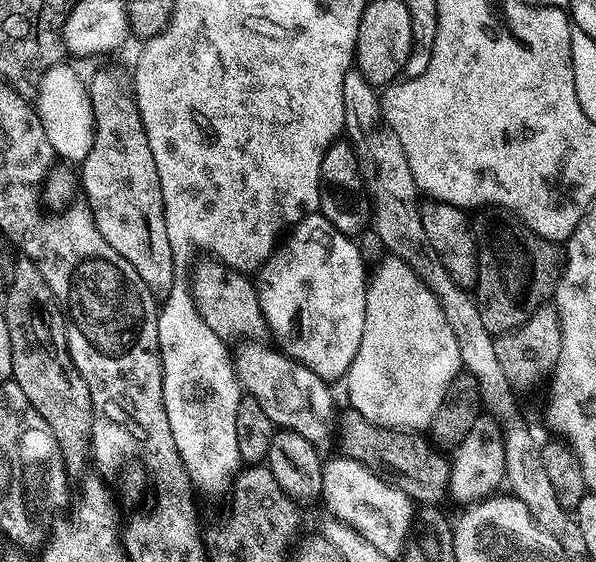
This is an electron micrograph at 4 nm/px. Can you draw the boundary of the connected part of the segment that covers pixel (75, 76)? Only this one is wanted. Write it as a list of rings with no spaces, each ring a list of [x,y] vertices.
[[[62,62],[47,72],[41,80],[40,87],[37,88],[35,97],[35,107],[39,118],[43,122],[43,130],[47,134],[47,138],[51,142],[54,153],[58,157],[63,156],[64,161],[80,162],[87,158],[87,154],[93,145],[93,111],[91,110],[91,102],[89,101],[89,93],[87,91],[86,81],[81,80],[81,76],[73,68],[68,68],[68,63]]]

